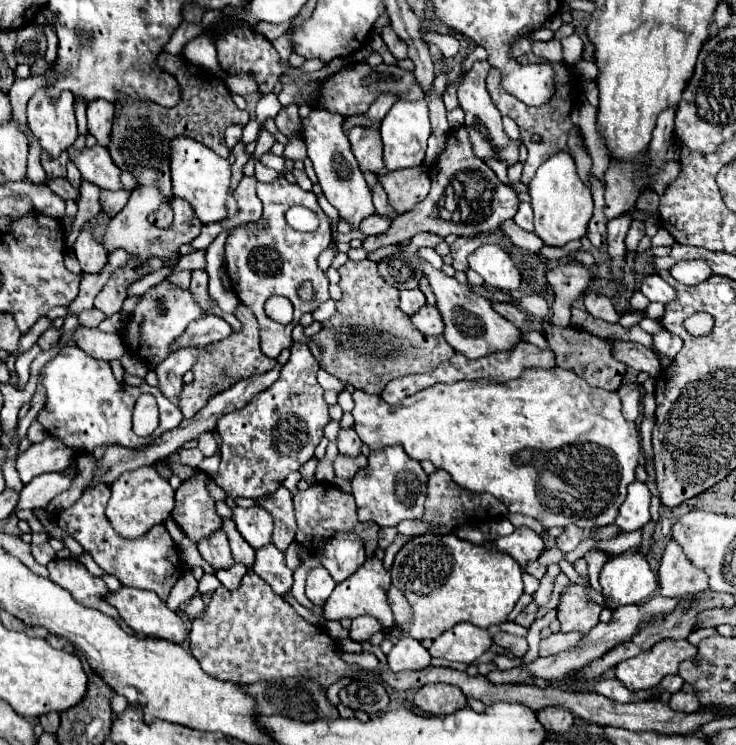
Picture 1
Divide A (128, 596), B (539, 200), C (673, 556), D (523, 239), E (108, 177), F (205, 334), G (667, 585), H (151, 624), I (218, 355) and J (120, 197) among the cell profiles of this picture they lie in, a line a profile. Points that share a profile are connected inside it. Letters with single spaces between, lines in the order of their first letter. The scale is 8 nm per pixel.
A H
B
C G
D
E
F
I
J

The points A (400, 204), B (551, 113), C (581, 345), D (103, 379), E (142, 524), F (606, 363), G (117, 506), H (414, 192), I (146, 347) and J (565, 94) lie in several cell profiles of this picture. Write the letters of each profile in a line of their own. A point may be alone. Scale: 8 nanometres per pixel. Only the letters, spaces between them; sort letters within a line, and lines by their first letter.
A H
B J
C F
D
E G
I

